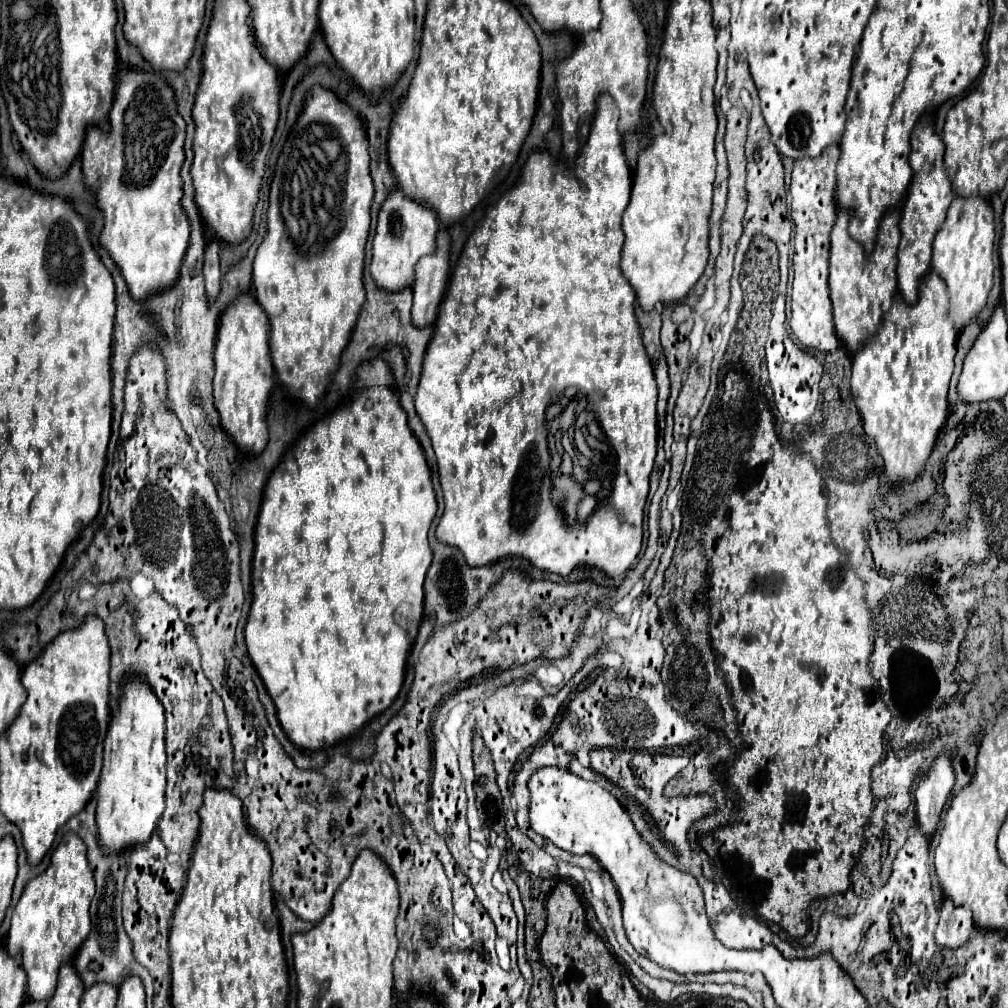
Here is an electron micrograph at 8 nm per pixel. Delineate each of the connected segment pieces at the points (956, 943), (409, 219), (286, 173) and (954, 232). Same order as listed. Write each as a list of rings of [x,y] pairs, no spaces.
[[[945,900],[941,906],[941,918],[937,924],[937,944],[941,948],[959,948],[965,944],[965,940],[973,934],[975,922],[971,920],[971,912],[961,910],[955,912],[955,904],[951,900]]]
[[[395,186],[395,192],[387,196],[377,218],[377,230],[373,238],[373,260],[371,260],[371,276],[375,284],[389,292],[397,292],[411,286],[417,260],[435,250],[437,230],[439,220],[435,216],[435,210],[425,202],[407,198],[403,190]]]
[[[331,90],[309,92],[277,158],[267,208],[267,234],[253,260],[255,298],[271,322],[273,366],[287,390],[309,406],[315,406],[323,396],[365,304],[363,262],[371,202],[373,182],[369,176],[367,136],[357,112]]]
[[[955,196],[943,226],[935,234],[933,242],[933,270],[941,274],[947,284],[951,298],[951,318],[955,328],[965,328],[985,306],[987,294],[993,286],[993,240],[995,240],[995,224],[993,224],[993,208],[983,196]]]

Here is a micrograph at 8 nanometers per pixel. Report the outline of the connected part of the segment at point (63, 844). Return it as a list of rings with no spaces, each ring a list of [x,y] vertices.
[[[65,832],[51,856],[49,868],[27,882],[19,898],[11,930],[7,934],[7,950],[11,956],[23,954],[23,970],[27,972],[29,996],[33,1000],[49,1000],[57,986],[57,972],[63,962],[69,962],[89,934],[89,904],[95,894],[87,850],[75,832]]]

